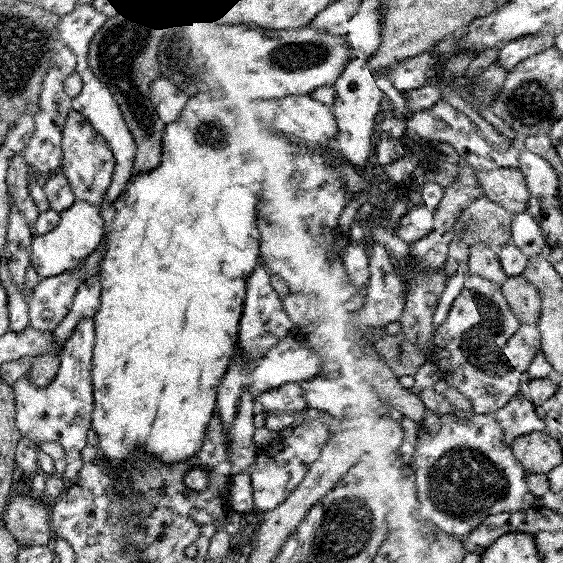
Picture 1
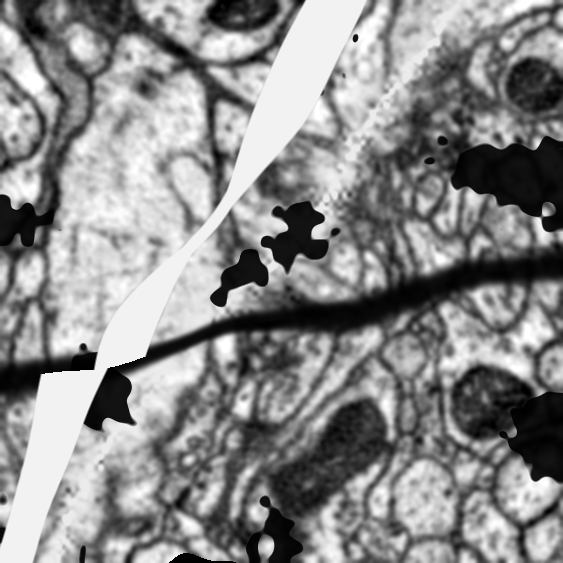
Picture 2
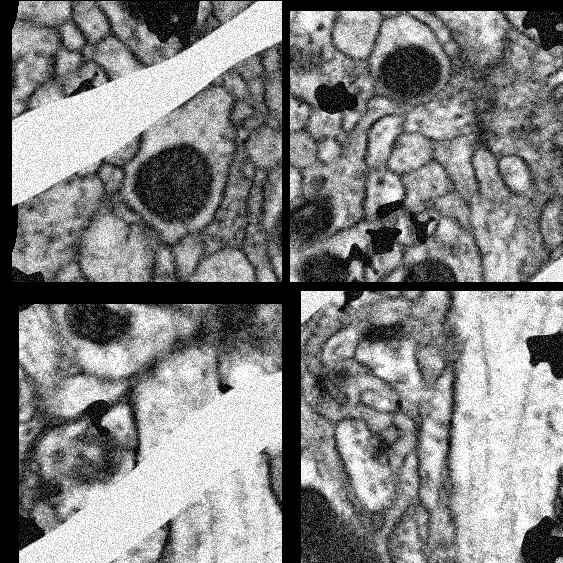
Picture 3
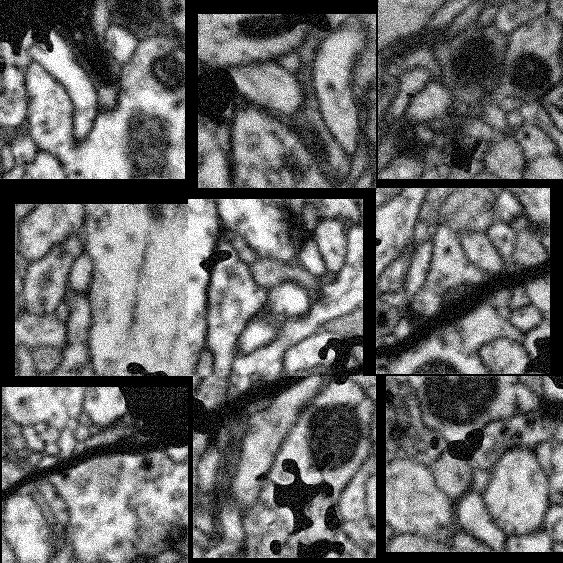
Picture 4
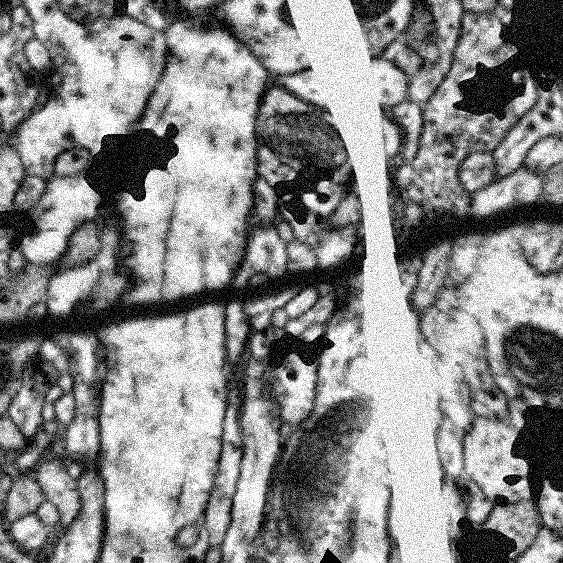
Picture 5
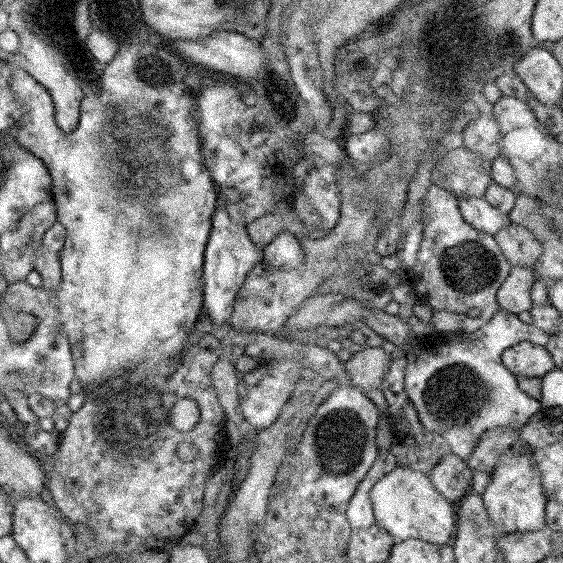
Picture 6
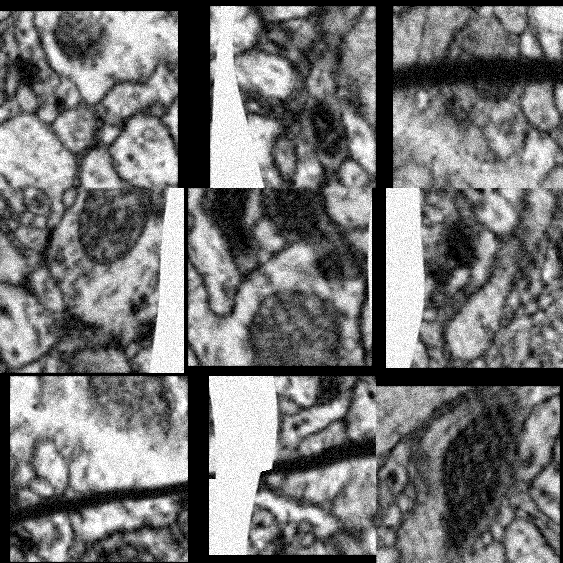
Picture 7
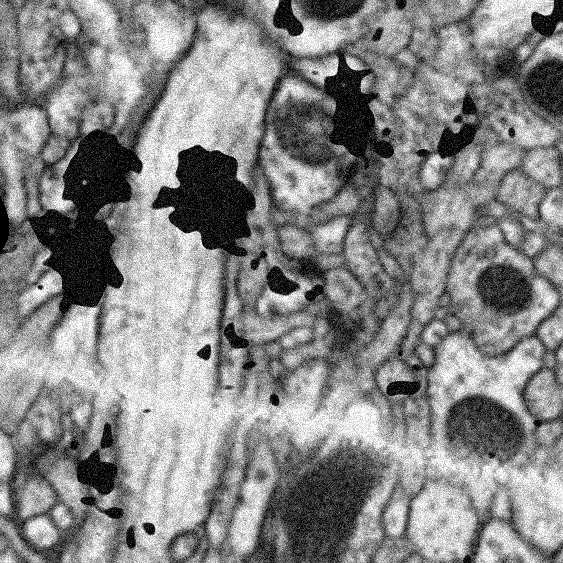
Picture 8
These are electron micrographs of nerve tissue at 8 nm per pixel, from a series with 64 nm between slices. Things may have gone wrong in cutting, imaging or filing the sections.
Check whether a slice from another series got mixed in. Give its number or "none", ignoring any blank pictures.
none

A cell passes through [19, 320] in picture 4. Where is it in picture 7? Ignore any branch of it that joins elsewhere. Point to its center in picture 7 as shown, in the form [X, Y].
[117, 388]

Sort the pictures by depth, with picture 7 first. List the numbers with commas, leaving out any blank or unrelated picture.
7, 6, 4, 1, 2, 3, 8, 5

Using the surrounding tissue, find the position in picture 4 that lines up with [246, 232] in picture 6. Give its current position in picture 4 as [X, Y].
[250, 274]

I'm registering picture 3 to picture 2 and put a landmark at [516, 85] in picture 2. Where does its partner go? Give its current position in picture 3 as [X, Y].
[430, 72]

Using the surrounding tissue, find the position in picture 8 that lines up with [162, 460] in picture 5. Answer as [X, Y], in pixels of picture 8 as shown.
[170, 472]

